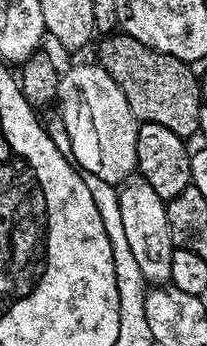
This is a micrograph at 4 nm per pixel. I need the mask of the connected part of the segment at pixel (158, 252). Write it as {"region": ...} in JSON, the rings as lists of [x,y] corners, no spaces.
{"region":[[[143,177],[125,182],[119,188],[118,194],[126,241],[130,244],[130,253],[134,253],[134,261],[138,261],[138,269],[142,269],[144,278],[149,284],[167,284],[171,280],[170,263],[174,261],[177,248],[172,242],[166,200],[158,197],[156,190]]]}

